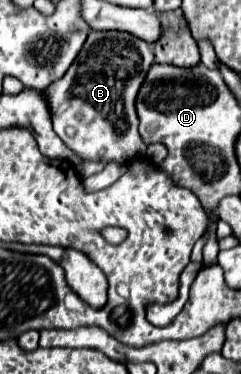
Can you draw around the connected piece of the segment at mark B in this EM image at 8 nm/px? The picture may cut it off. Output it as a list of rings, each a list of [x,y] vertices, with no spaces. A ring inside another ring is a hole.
[[[91,31],[67,73],[47,87],[45,97],[51,107],[53,129],[79,159],[127,163],[145,155],[147,145],[137,129],[135,95],[151,63],[149,43],[139,41],[139,37],[119,31]]]

